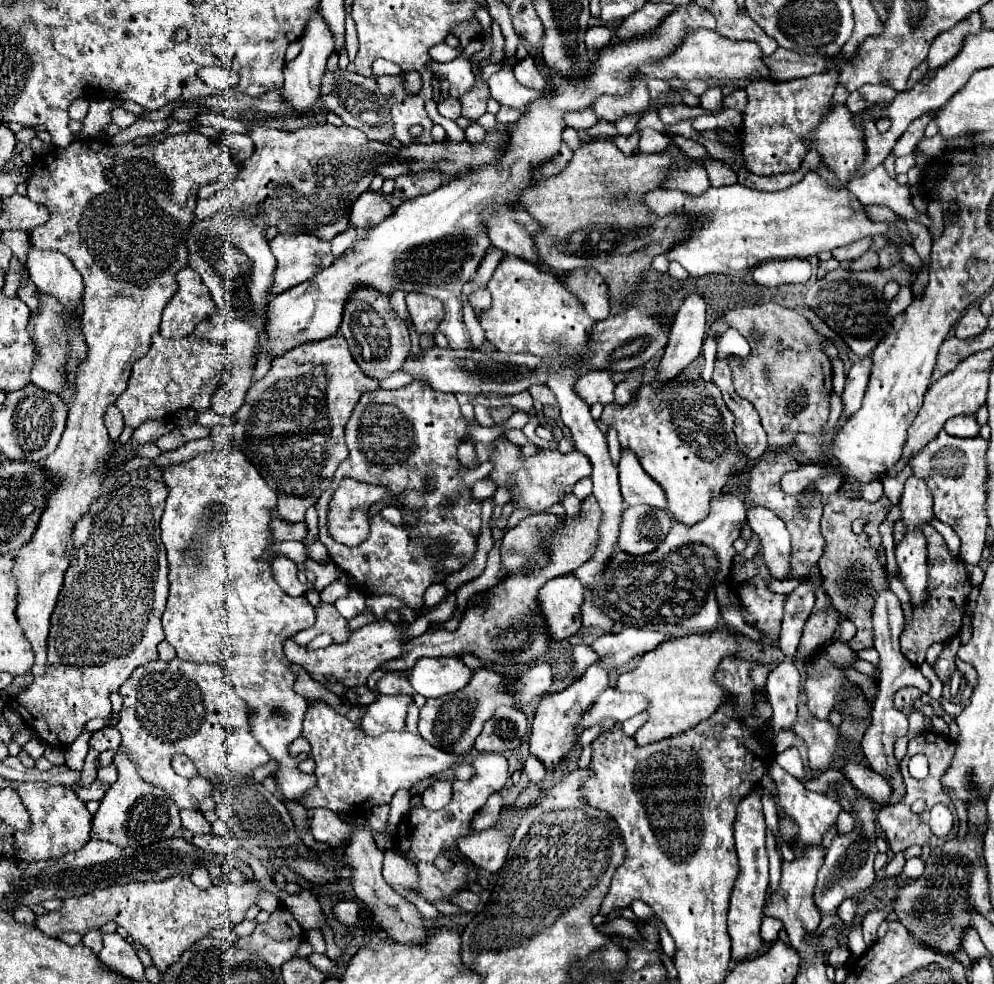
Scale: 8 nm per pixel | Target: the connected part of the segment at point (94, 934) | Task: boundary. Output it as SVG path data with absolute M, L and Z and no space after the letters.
M89 930L89 932L85 932L83 934L83 946L87 946L91 952L95 952L95 954L99 954L99 950L101 950L101 946L103 946L103 934L101 934L101 930Z

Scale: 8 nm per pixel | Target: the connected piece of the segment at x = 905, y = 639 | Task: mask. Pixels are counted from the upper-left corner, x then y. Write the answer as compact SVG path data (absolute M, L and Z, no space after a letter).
M925 526L923 532L927 538L927 550L929 550L929 560L927 560L927 564L929 564L929 586L927 586L929 602L923 608L913 610L913 620L911 620L909 628L903 630L903 634L901 634L901 650L903 650L905 658L915 666L921 666L925 662L925 652L931 644L947 642L957 636L957 632L961 628L961 614L963 614L963 608L967 602L967 594L971 590L963 564L959 564L959 560L951 556L943 536L933 526Z

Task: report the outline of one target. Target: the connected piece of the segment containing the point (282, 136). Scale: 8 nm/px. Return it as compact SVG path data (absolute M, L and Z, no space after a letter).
M247 120L247 136L253 140L255 144L255 152L251 154L251 158L247 158L241 164L239 176L235 180L235 186L231 190L221 190L211 198L211 214L221 212L223 208L235 208L241 210L245 214L255 214L255 216L263 216L267 226L277 226L279 232L313 232L319 234L325 240L335 238L337 234L345 232L349 228L349 196L351 202L363 194L363 190L369 188L373 176L381 174L383 178L397 178L401 174L415 174L415 172L423 172L423 170L439 170L441 176L465 176L467 172L483 166L483 164L493 164L499 154L499 150L503 150L503 144L487 144L487 142L479 142L479 144L471 144L467 140L463 142L433 142L433 144L419 144L413 142L409 146L393 146L393 144L383 144L383 142L375 142L365 138L365 134L357 128L351 126L333 126L333 124L313 124L307 128L299 128L293 132L283 132L283 130L275 130L269 128L265 122L253 122Z

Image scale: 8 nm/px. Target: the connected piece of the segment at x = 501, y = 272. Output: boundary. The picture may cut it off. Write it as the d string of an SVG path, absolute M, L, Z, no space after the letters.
M515 256L503 258L497 266L493 278L489 280L489 292L493 296L493 304L487 312L481 314L481 326L485 330L485 338L497 346L499 352L531 352L539 358L547 358L551 362L549 388L557 396L561 408L561 420L571 430L575 448L581 450L593 464L593 496L597 498L603 510L603 522L599 528L599 546L595 556L575 570L571 576L579 582L591 584L591 578L599 574L599 570L607 564L607 560L617 550L619 522L623 512L623 498L619 492L617 468L611 464L607 452L607 438L597 428L593 416L589 414L587 402L575 392L575 382L579 380L579 370L593 356L593 326L595 320L585 312L583 302L567 290L567 284L561 276L543 272L535 264L519 260Z

